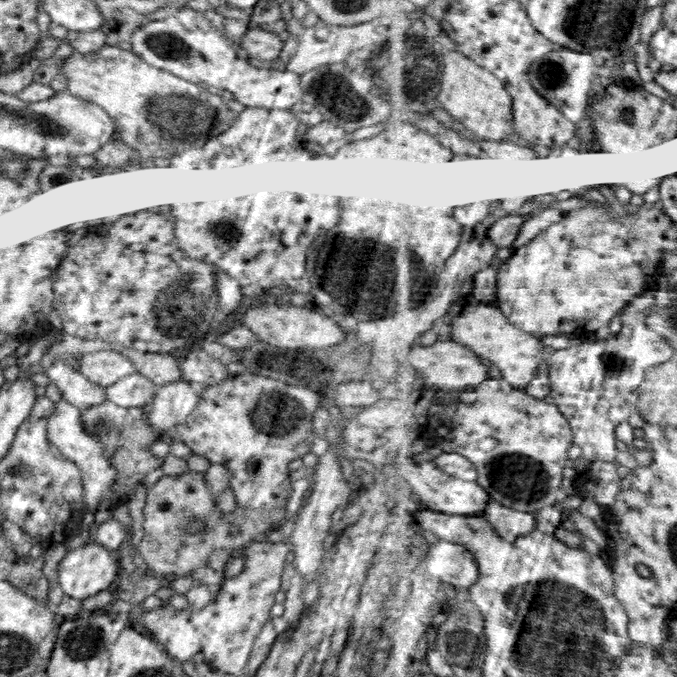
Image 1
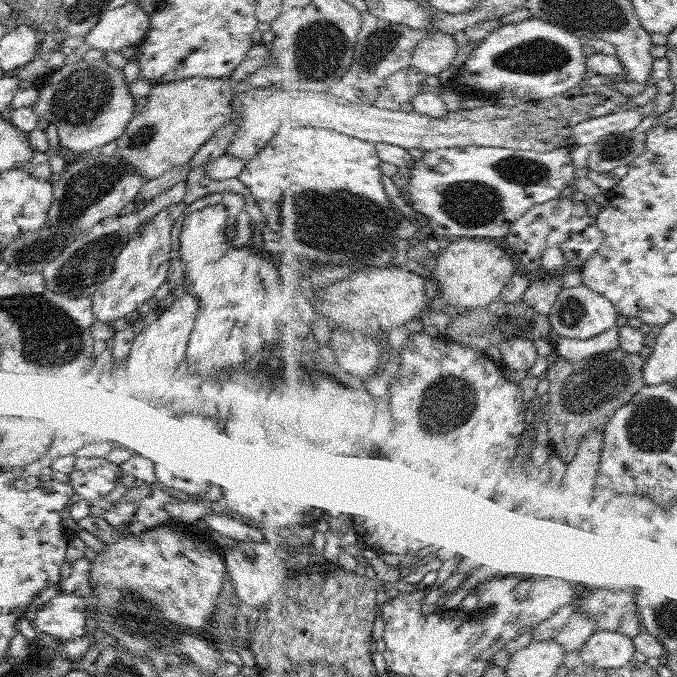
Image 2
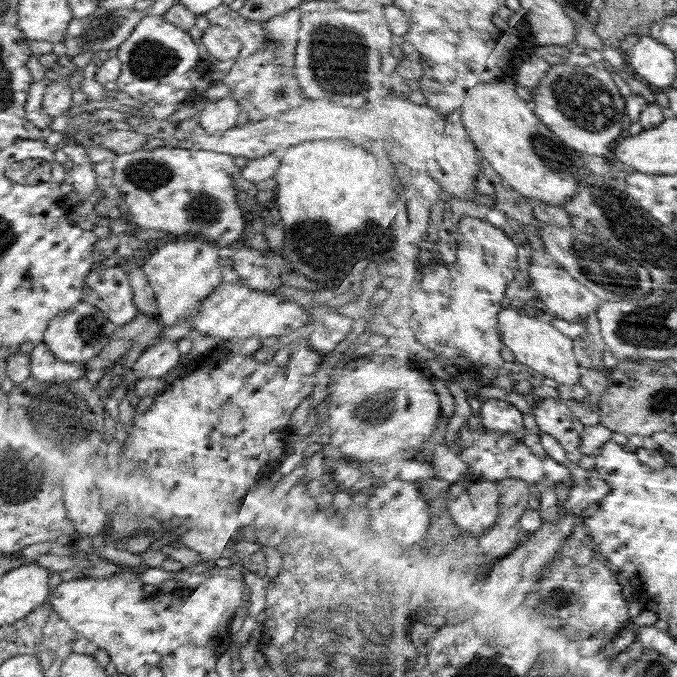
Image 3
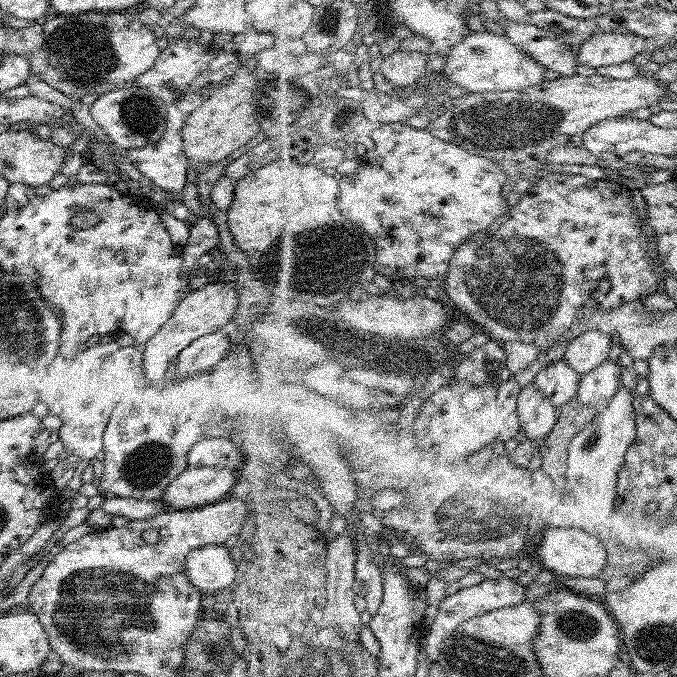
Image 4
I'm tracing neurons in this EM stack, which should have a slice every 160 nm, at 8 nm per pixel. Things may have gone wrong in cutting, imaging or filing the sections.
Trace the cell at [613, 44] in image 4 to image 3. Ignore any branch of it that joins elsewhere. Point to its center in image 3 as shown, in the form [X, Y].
[44, 14]

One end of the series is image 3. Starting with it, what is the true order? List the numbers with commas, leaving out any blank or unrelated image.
3, 2, 1, 4

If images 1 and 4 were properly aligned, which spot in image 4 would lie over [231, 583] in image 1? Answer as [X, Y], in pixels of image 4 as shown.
[421, 560]

